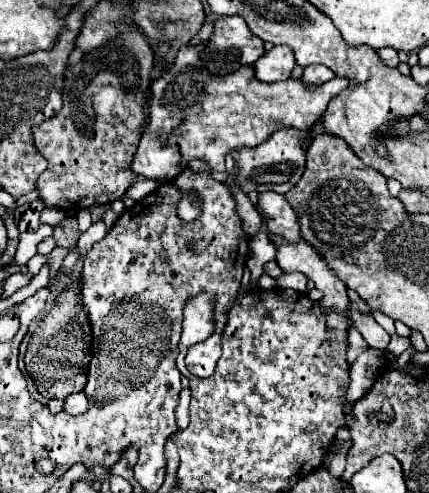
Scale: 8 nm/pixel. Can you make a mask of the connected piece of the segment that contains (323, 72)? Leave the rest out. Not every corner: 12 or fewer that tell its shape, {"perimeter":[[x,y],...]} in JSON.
{"perimeter":[[308,65],[302,79],[322,83],[336,77],[326,65]]}

